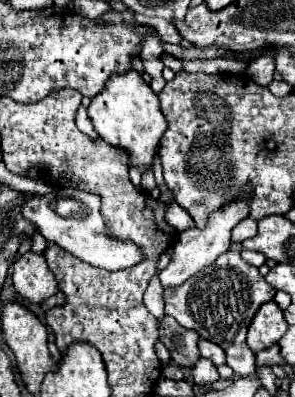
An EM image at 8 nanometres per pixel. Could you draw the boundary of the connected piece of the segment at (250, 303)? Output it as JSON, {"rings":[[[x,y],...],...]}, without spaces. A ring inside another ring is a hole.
{"rings":[[[228,250],[216,258],[214,264],[188,278],[188,282],[164,290],[164,314],[188,330],[196,330],[200,338],[216,340],[226,352],[226,364],[238,376],[252,376],[256,372],[254,354],[248,350],[246,332],[258,308],[274,298],[276,290],[264,280],[256,266],[240,258],[238,250]]]}

